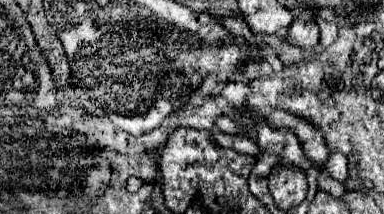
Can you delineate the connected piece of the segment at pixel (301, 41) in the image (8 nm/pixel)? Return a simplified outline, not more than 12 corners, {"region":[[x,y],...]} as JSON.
{"region":[[294,19],[284,39],[302,49],[318,45],[316,23]]}

